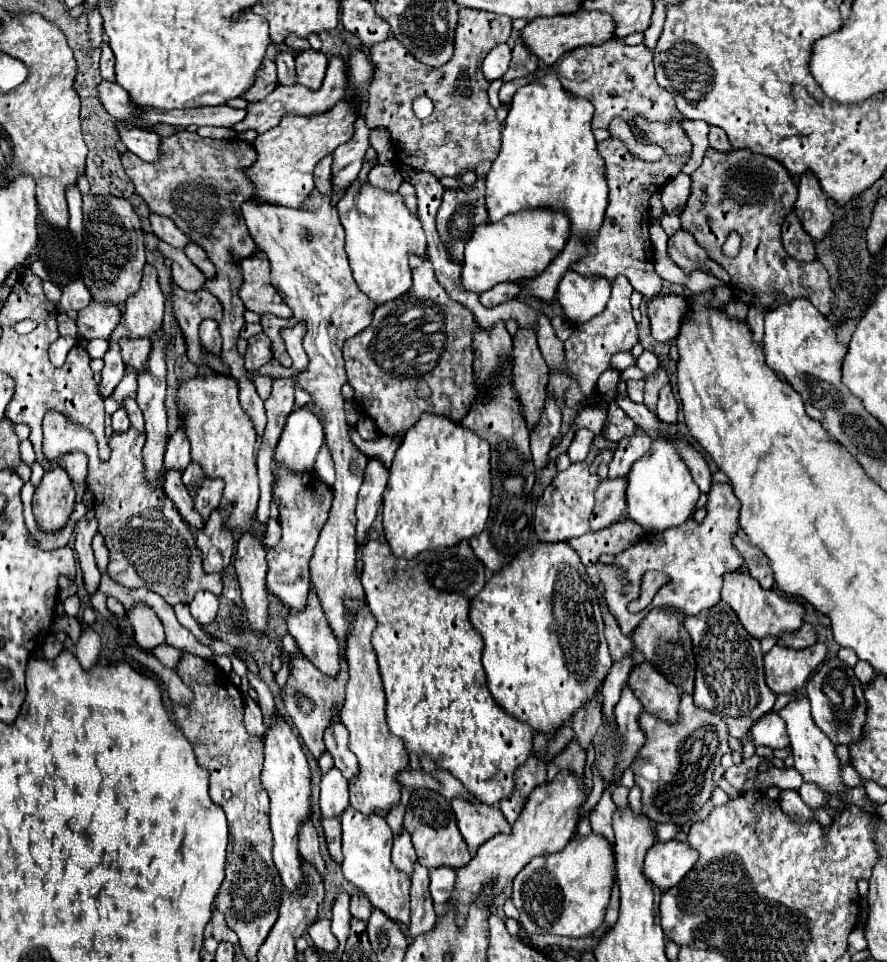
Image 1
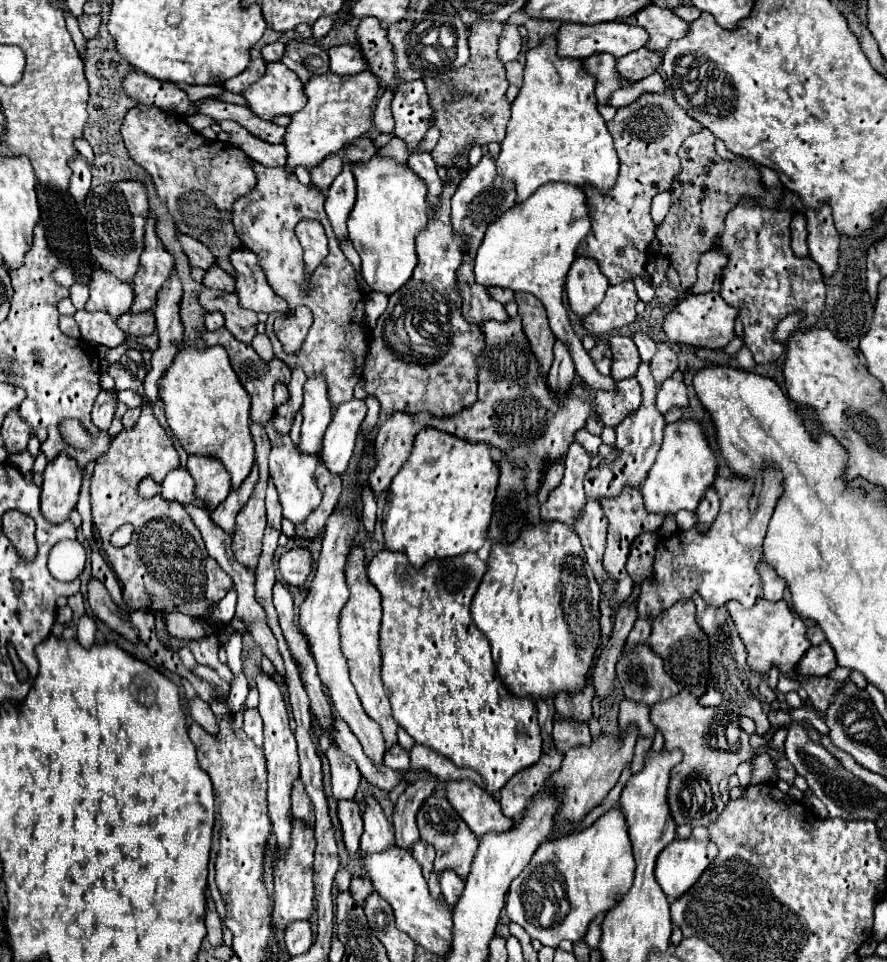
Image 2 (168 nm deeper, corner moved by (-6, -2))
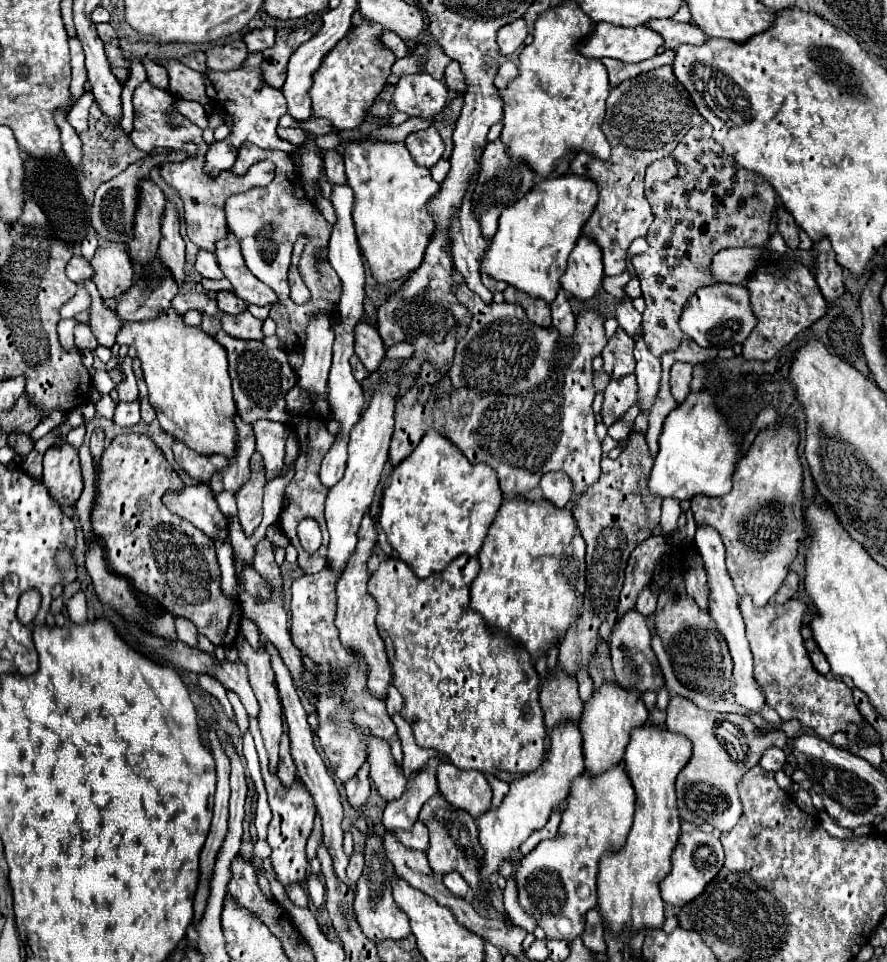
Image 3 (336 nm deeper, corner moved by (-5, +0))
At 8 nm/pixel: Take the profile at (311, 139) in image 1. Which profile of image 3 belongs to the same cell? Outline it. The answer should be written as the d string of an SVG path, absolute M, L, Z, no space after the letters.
M362 20L324 56L310 90L312 112L316 118L328 118L338 130L358 128L366 118L366 108L382 92L396 56L382 46L380 36L386 30Z

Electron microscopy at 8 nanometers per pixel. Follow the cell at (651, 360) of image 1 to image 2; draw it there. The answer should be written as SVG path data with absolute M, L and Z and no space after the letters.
M635 334L633 336L633 340L635 340L635 344L637 344L637 348L639 348L639 354L641 354L641 360L643 362L651 362L653 360L653 356L655 356L655 348L657 348L657 344L647 336L647 334Z

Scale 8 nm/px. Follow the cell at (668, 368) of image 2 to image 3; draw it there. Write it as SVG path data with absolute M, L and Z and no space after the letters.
M704 122L700 126L692 126L668 158L656 160L652 166L648 166L644 194L652 206L654 222L646 236L648 250L632 256L630 262L636 268L636 276L642 284L642 296L646 300L646 312L642 314L644 340L648 342L652 354L662 356L664 352L678 348L682 342L684 334L678 326L678 320L688 298L698 288L716 282L710 272L714 254L738 246L766 246L776 192L768 180L742 168L732 156L724 154L722 146L712 138L712 128Z

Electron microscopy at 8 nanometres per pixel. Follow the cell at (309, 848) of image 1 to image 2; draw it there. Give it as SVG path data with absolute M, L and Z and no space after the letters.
M299 780L293 786L291 802L293 802L291 812L293 812L295 820L301 820L301 822L305 822L305 824L309 824L313 828L315 826L313 824L313 806L311 806L311 800L309 800L309 796L307 796L307 792L305 792L305 788L303 788L303 784Z

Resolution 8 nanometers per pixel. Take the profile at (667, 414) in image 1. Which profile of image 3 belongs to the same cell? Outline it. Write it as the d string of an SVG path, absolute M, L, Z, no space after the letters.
M676 362L670 370L670 386L672 386L672 394L678 402L684 402L684 398L688 396L690 380L692 380L692 364Z

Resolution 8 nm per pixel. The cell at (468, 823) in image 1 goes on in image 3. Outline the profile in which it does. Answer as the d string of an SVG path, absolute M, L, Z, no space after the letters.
M440 762L438 766L438 786L440 794L456 808L466 810L474 818L490 808L492 788L484 774L478 770L458 770L450 762Z

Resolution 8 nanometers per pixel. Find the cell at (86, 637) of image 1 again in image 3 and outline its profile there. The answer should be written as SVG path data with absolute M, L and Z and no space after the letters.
M76 592L68 602L66 602L66 610L68 610L68 616L74 624L82 624L86 622L86 596L84 592Z

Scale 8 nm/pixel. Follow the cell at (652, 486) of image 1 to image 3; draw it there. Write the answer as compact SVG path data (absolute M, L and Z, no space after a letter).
M716 382L700 392L690 392L688 398L668 414L660 436L660 450L648 480L652 494L660 498L670 496L676 500L690 500L696 494L724 496L732 488L732 474L740 460L742 436L728 428L726 418L716 408L716 392Z

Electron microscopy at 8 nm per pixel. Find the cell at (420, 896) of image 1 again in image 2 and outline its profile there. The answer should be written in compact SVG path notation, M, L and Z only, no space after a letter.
M419 840L419 842L413 846L411 854L413 854L413 858L421 864L423 876L425 876L425 880L427 880L427 884L429 884L429 890L435 892L435 898L439 898L439 896L441 896L441 890L439 890L437 872L433 870L433 858L435 858L433 846L427 844L427 842L423 842L423 840Z

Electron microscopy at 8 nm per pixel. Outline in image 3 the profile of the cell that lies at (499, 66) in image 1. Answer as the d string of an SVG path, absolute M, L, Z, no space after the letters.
M524 18L504 26L498 30L498 46L500 46L500 54L502 56L512 56L524 42L524 38L528 36L528 26L524 22Z

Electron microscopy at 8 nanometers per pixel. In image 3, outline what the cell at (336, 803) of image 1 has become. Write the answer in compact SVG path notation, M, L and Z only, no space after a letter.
M324 568L314 576L302 576L292 582L292 602L290 602L290 634L296 648L300 648L314 664L316 664L316 714L318 714L318 730L316 736L326 758L332 764L334 774L346 782L352 778L366 760L364 732L360 728L368 728L368 734L374 738L390 740L396 734L396 726L386 710L384 698L372 698L368 694L366 678L360 674L356 666L356 658L344 650L344 644L338 638L338 630L334 624L336 616L336 582L338 576L332 568Z

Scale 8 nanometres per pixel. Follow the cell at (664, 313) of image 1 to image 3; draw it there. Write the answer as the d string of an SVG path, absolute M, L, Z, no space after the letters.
M716 282L696 290L692 298L686 302L680 318L680 328L684 334L688 334L698 346L716 348L716 350L742 344L748 338L748 334L754 330L754 326L756 326L756 314L750 306L748 288L724 282Z

